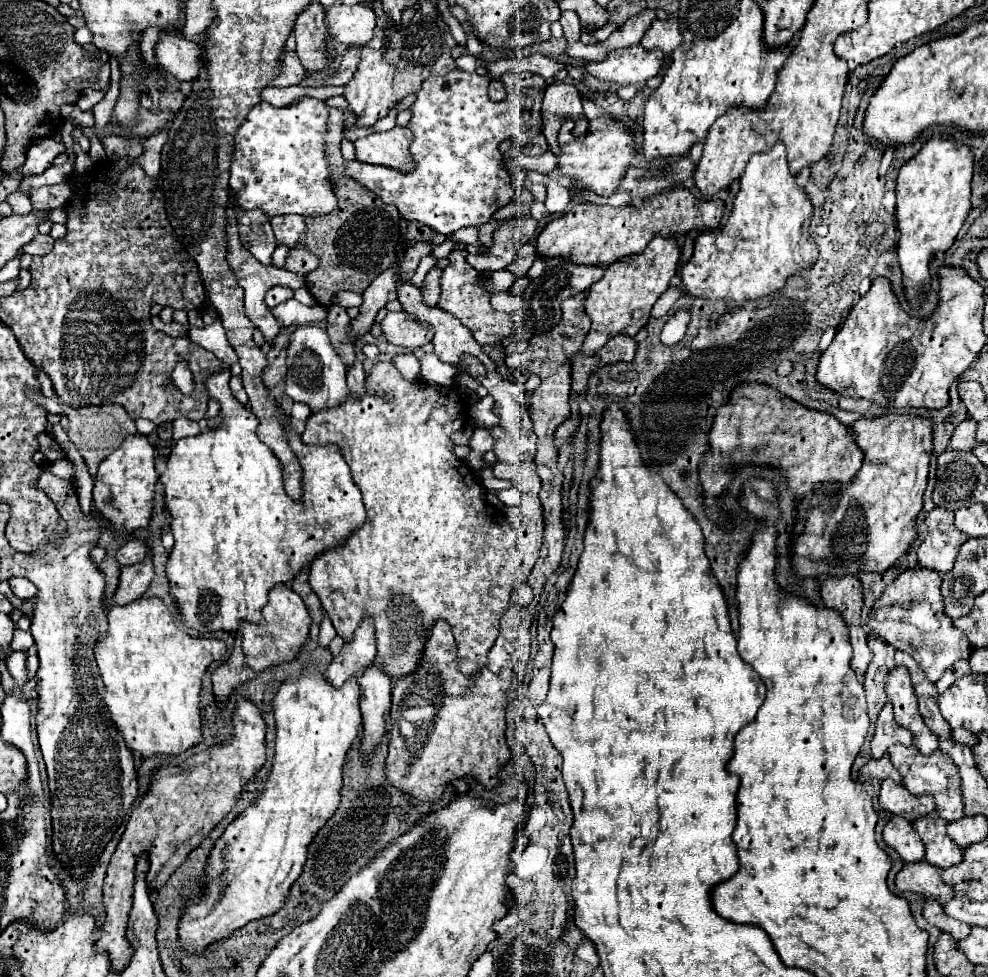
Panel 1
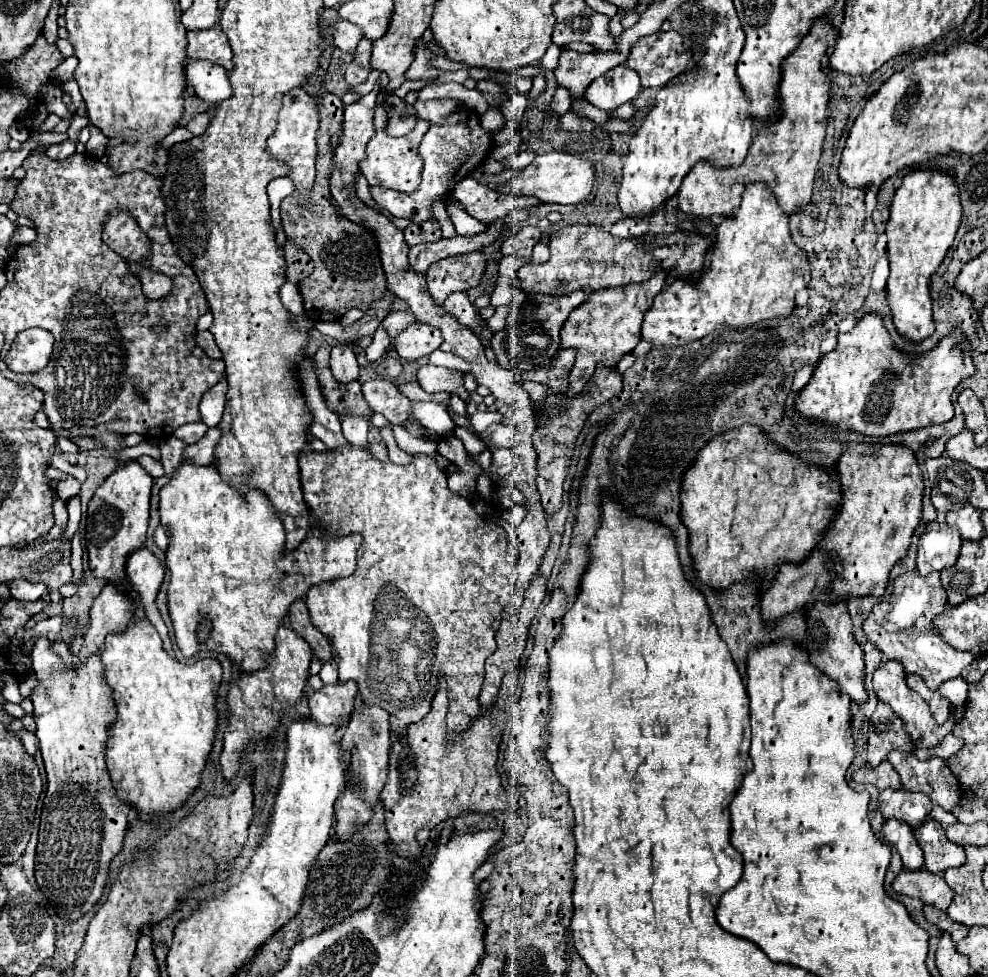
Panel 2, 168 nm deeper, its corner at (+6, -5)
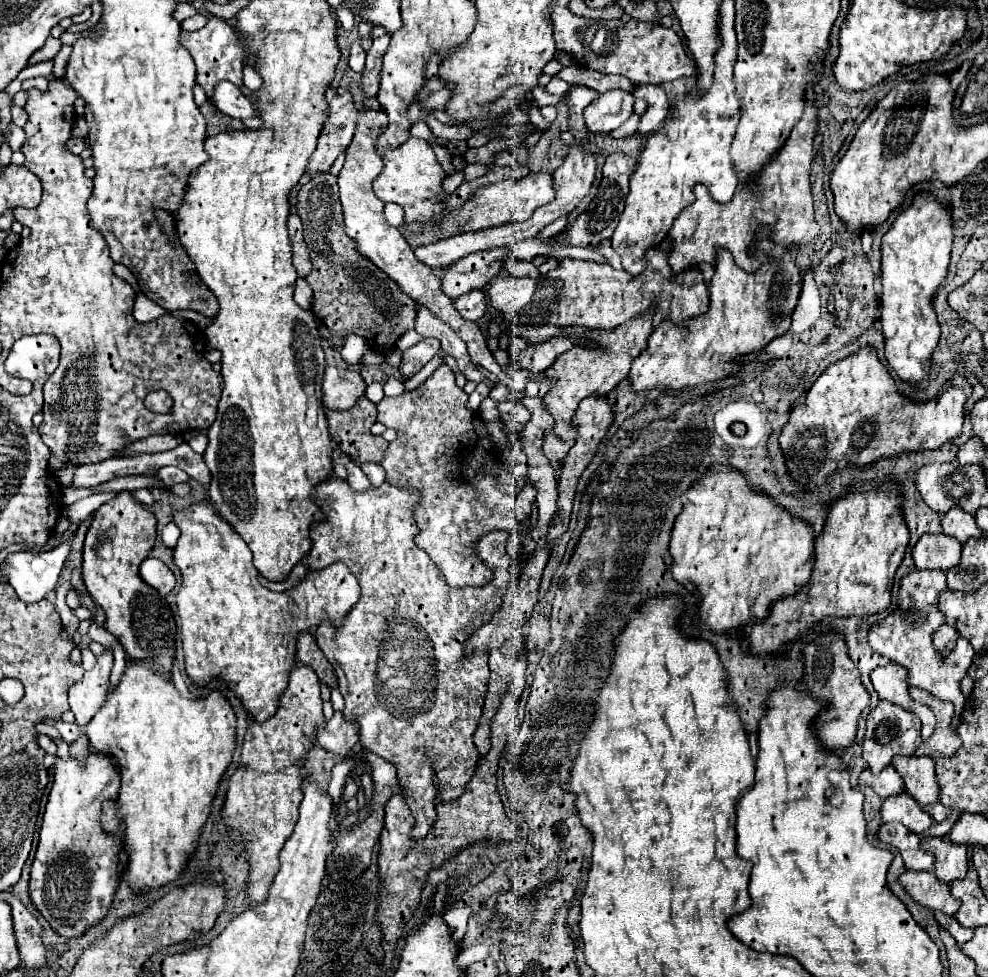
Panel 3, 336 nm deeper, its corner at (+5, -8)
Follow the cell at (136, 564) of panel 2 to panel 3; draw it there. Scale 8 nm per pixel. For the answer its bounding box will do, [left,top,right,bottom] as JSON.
[139,556,177,596]

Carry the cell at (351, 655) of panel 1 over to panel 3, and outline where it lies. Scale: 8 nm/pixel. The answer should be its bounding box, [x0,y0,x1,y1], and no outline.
[317,712,357,756]

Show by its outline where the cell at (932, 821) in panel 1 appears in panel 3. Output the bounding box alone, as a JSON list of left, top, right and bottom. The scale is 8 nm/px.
[921,836,969,884]

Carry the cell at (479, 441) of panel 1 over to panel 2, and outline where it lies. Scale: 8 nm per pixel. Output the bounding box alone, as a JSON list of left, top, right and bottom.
[412,401,454,437]

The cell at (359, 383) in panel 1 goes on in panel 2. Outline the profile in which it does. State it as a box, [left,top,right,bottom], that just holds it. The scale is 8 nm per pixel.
[342,415,370,445]

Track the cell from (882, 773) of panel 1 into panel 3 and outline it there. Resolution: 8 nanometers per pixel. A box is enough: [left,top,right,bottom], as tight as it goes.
[859,766,905,800]

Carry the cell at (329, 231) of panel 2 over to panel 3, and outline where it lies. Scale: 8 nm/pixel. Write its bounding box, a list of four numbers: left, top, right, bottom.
[297,172,417,354]

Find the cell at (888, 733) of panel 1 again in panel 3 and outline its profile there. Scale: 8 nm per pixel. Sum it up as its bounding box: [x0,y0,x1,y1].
[863,700,921,774]

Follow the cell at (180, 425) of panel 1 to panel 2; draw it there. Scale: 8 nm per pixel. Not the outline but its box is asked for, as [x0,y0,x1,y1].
[160,437,188,475]

